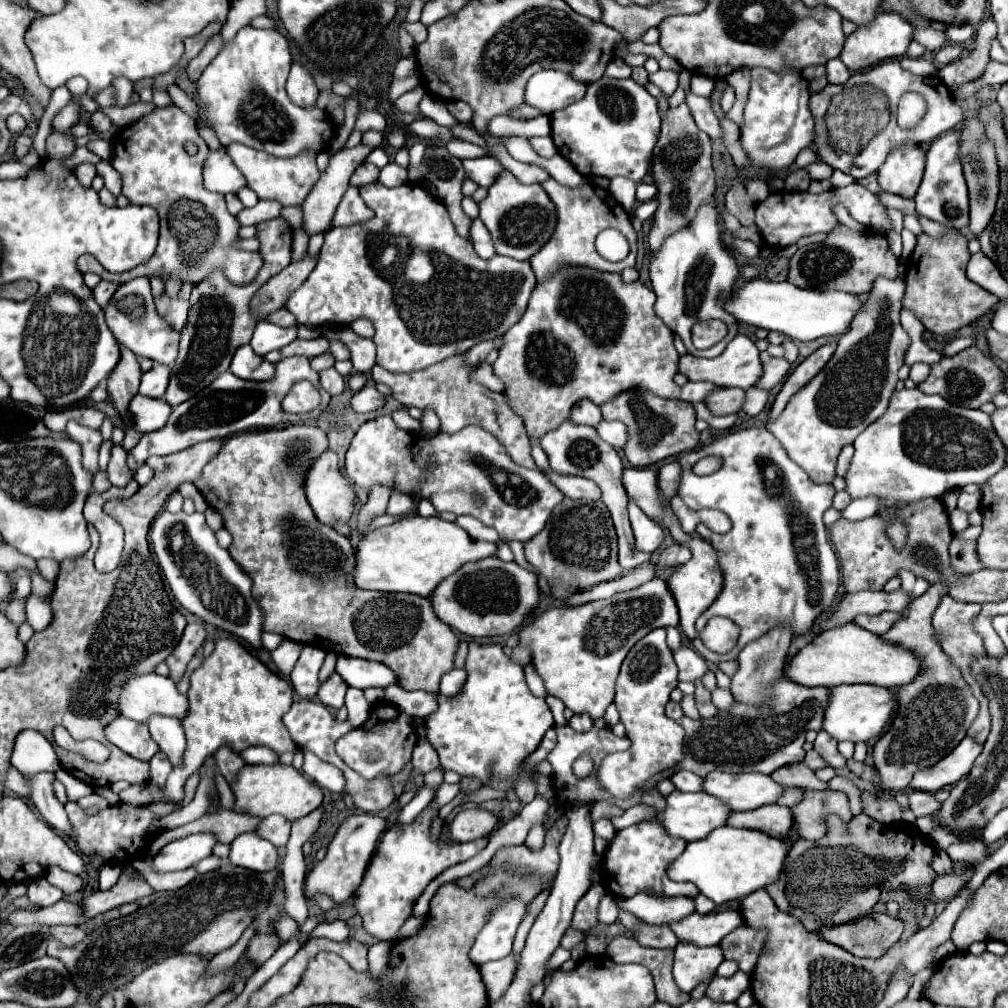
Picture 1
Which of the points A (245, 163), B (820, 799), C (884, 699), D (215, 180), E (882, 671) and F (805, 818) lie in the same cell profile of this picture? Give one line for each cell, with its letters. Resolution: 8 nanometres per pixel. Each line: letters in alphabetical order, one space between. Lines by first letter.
A
B F
C
D
E

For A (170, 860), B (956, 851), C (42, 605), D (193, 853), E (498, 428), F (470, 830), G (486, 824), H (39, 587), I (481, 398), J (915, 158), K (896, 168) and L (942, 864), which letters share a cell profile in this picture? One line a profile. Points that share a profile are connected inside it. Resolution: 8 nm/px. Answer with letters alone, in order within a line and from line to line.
A D
B
C
E I
F G
H
J K
L

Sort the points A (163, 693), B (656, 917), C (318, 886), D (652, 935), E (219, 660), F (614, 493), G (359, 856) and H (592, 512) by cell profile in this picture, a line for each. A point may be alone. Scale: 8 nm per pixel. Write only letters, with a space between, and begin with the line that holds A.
A
B
C G
D
E
F
H

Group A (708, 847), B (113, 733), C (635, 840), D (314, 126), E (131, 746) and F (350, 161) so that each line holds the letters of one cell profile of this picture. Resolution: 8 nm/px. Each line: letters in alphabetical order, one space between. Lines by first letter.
A
B E
C
D
F

